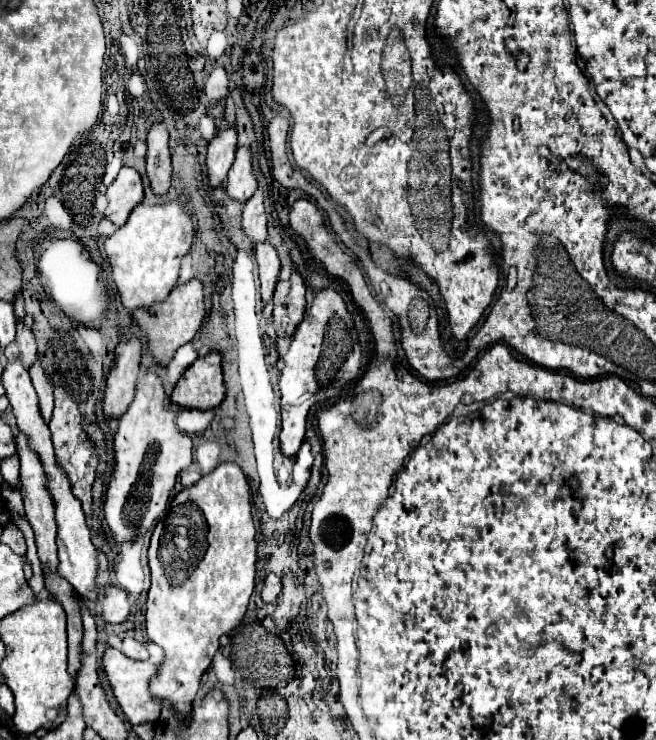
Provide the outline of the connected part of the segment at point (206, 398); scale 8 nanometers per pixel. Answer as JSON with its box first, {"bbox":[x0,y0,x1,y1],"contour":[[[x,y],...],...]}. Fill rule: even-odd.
{"bbox":[172,355,224,409],"contour":[[[220,355],[198,357],[180,377],[172,391],[172,403],[184,409],[214,409],[224,399],[224,377]]]}

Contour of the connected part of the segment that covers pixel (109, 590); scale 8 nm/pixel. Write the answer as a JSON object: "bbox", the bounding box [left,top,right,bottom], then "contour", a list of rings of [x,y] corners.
{"bbox":[98,585,130,623],"contour":[[[114,585],[100,587],[98,603],[102,605],[102,619],[106,623],[122,623],[130,613],[130,601],[126,591]]]}

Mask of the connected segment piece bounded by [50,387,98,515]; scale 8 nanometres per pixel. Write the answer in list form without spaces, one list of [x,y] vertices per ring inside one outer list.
[[[54,387],[54,413],[52,413],[52,419],[50,419],[50,431],[52,431],[52,443],[54,443],[54,449],[56,449],[56,459],[66,469],[72,491],[82,501],[84,513],[90,515],[90,511],[92,511],[90,489],[92,489],[92,483],[94,483],[94,477],[96,477],[98,455],[94,451],[92,441],[88,441],[88,437],[82,429],[82,415],[80,415],[76,403],[60,387]]]

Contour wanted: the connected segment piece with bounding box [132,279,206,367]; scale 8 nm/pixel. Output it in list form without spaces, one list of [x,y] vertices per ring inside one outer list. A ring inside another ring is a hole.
[[[192,279],[190,283],[184,285],[176,285],[172,289],[172,293],[166,297],[164,303],[160,303],[156,309],[156,313],[150,315],[148,309],[136,309],[132,313],[134,323],[146,333],[146,353],[156,361],[156,365],[168,365],[170,359],[174,357],[176,349],[190,343],[196,335],[196,331],[200,329],[206,309],[204,309],[204,293],[202,293],[202,283],[198,279]]]

